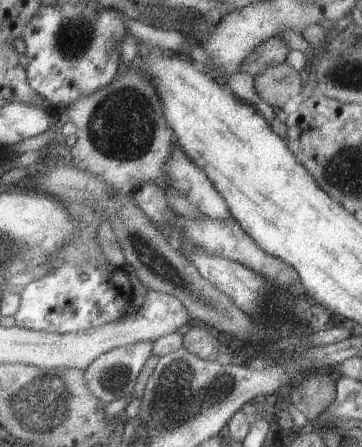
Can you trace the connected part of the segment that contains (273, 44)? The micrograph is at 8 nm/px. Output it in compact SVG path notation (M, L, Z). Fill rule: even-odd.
M268 38L264 44L258 44L254 52L250 52L242 62L242 72L260 76L268 66L284 64L290 48L282 38Z

